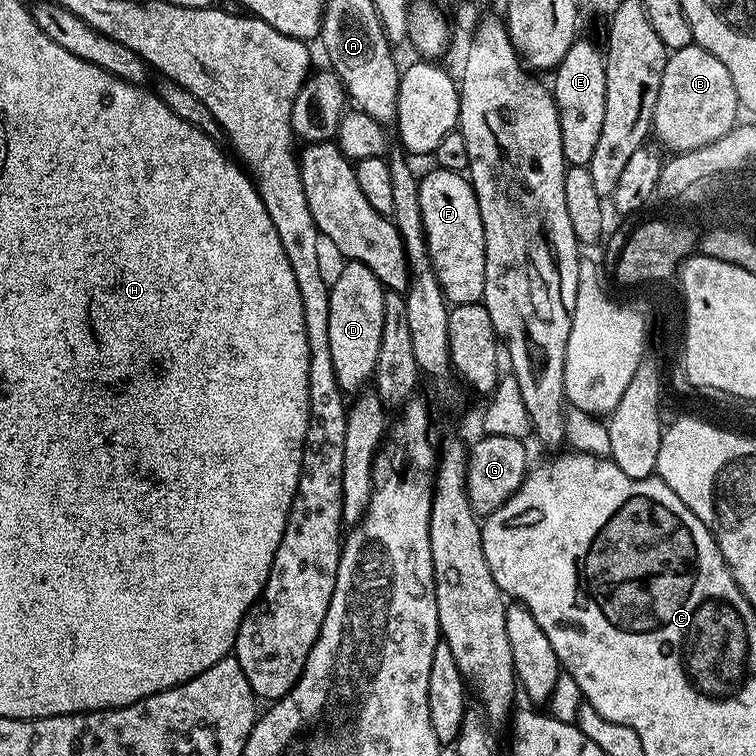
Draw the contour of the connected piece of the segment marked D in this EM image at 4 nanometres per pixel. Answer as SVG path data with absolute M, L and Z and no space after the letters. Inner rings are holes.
M348 260L345 268L331 281L330 294L330 362L334 362L334 378L338 378L340 391L345 394L356 394L365 387L364 384L373 379L378 362L378 346L382 346L382 306L384 305L385 287L380 279L370 270L370 266L362 266L362 262Z

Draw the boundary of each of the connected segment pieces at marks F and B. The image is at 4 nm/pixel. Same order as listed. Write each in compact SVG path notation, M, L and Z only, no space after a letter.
M433 167L419 177L422 226L428 257L449 305L478 304L486 286L484 227L476 191L467 175Z
M693 42L685 48L677 48L669 55L666 70L662 74L662 86L658 86L658 102L654 106L652 132L672 154L693 152L737 127L736 111L741 111L730 70Z

